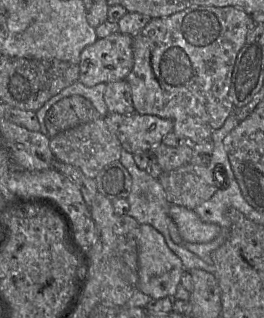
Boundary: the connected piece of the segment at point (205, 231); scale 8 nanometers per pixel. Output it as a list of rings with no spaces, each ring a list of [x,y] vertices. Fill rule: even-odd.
[[[170,205],[169,216],[184,242],[209,243],[220,233],[218,225],[203,222],[193,210],[185,207]]]

